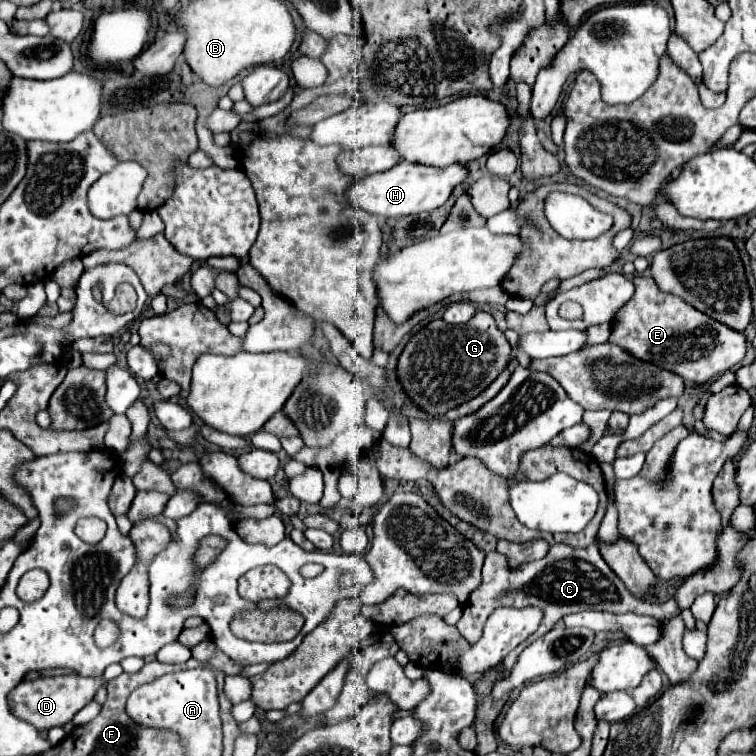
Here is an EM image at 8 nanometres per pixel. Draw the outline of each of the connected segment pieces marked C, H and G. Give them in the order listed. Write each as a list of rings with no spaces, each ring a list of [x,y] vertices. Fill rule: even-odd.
[[[554,543],[544,559],[522,563],[516,569],[512,569],[508,565],[508,559],[502,553],[498,553],[498,551],[488,553],[484,567],[482,567],[482,585],[468,597],[468,601],[464,605],[464,613],[462,613],[460,621],[456,623],[456,629],[460,631],[460,635],[464,639],[474,643],[476,641],[476,629],[482,629],[490,611],[494,611],[494,607],[500,607],[500,605],[514,605],[514,607],[538,605],[538,607],[544,609],[542,625],[538,627],[538,631],[534,633],[532,639],[546,635],[554,627],[554,623],[560,621],[564,615],[578,613],[578,611],[584,611],[584,609],[608,611],[608,613],[628,613],[628,611],[632,611],[632,613],[650,615],[650,617],[656,617],[656,619],[672,619],[672,617],[678,617],[682,613],[682,609],[676,607],[678,603],[674,599],[670,599],[662,605],[638,601],[624,587],[624,583],[618,579],[618,575],[606,565],[606,561],[602,559],[596,545],[578,549],[578,547],[572,547],[568,543]],[[568,561],[574,561],[576,567],[568,565]],[[578,563],[590,563],[596,569],[580,569]]]
[[[400,161],[392,169],[384,173],[374,173],[366,179],[358,179],[350,191],[348,199],[354,207],[362,211],[370,211],[378,217],[384,219],[396,219],[396,217],[406,217],[406,215],[416,215],[424,211],[434,211],[442,207],[448,197],[452,195],[454,187],[464,183],[468,177],[468,167],[462,163],[452,163],[448,167],[432,167],[432,165],[420,165],[420,163],[408,163]]]
[[[478,311],[468,323],[450,325],[432,319],[412,335],[398,357],[396,375],[406,395],[430,417],[442,417],[446,411],[478,397],[510,365],[512,347],[496,327],[490,313]]]

